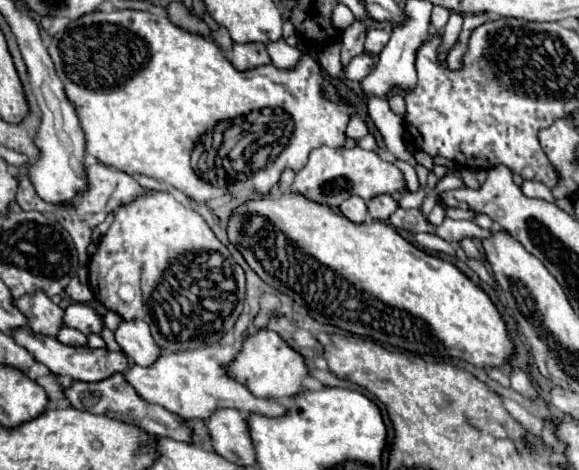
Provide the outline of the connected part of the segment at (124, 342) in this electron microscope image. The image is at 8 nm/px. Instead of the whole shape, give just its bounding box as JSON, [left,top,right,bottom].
[116,320,160,366]

